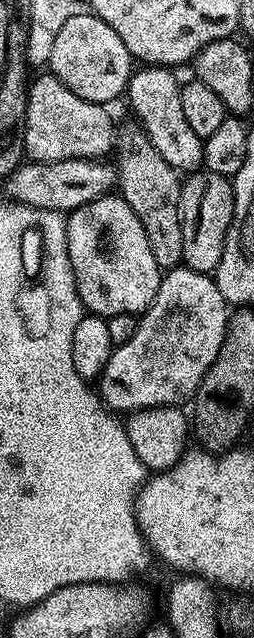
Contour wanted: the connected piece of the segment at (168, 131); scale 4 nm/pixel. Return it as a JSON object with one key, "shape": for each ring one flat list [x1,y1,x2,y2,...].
{"shape":[[142,66,131,75,130,84,126,87,125,99,130,99,130,108,134,111,134,116,139,120,141,131,145,132,146,137,150,139,150,144,160,154,160,158,164,158,164,162,168,162,168,166,172,166,179,173,189,174,203,167,202,162,202,146,203,137,196,134,196,130,192,130,192,126,188,126,188,122,184,122,184,110,180,106,180,94,182,93,182,84,173,76,171,69,166,66]]}

